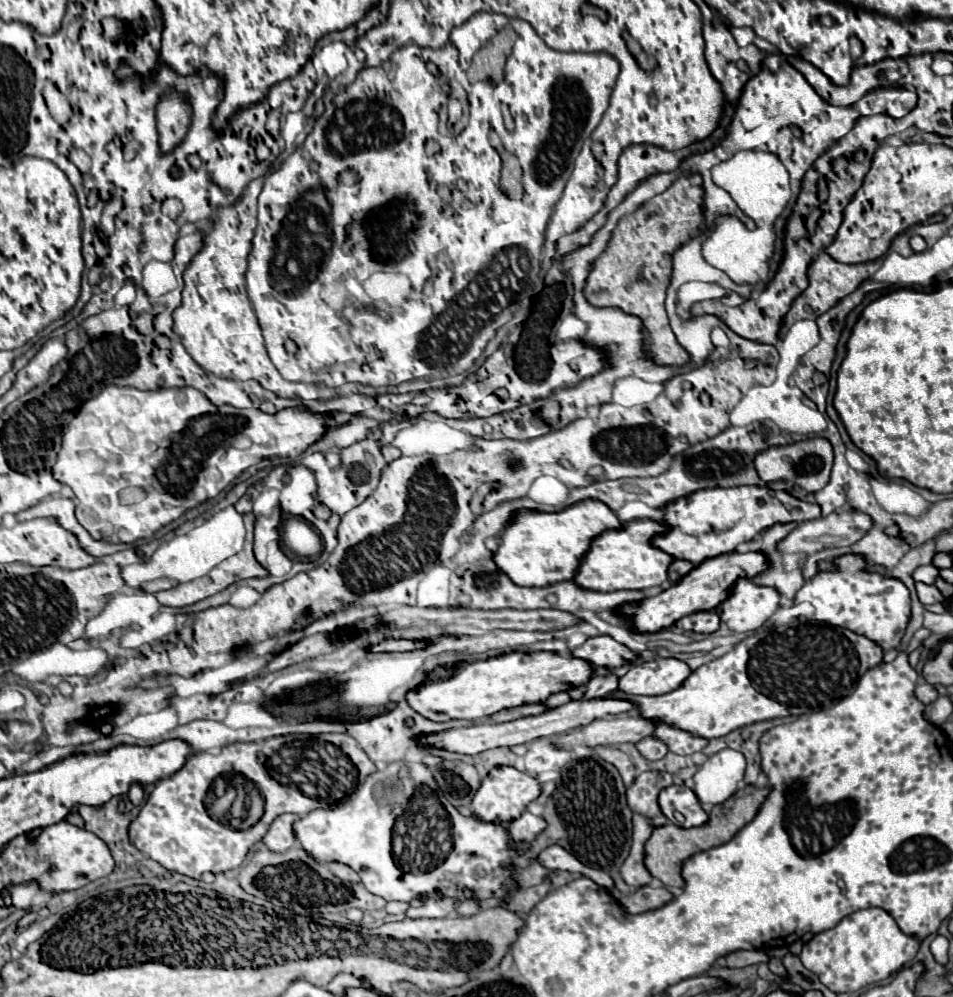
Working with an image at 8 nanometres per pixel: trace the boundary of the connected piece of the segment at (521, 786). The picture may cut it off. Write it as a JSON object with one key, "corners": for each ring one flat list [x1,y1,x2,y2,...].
{"corners":[[494,767,488,773,488,777,482,781,480,789,476,791,476,795,472,799,472,809,474,809,474,815,482,821,508,825,510,821,518,819,518,815,522,815,526,805,530,801,538,799,540,793,542,793,542,787,540,787,536,777,532,777,528,773,522,773,514,767]]}

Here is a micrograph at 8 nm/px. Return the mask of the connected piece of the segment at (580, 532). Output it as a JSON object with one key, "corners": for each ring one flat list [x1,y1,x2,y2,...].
{"corners":[[596,499,574,503,558,513,518,511,514,521,504,529,502,545,494,551,494,561,516,585,548,587,560,581,574,579,592,541,602,531,620,527,622,521,616,517,616,513]]}

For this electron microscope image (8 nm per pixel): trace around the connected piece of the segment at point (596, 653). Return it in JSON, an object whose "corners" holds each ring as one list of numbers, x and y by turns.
{"corners":[[590,637,584,645,576,647,572,655,590,661,594,667,608,667,608,669,616,669,636,659,634,651,620,645,612,637]]}

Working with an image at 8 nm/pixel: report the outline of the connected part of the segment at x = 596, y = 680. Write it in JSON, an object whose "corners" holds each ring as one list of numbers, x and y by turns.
{"corners":[[608,673,608,675,596,675,588,681,588,689,586,689,586,695,588,699,600,699,600,697,606,697,610,693,616,693,618,691,618,677,614,673]]}

